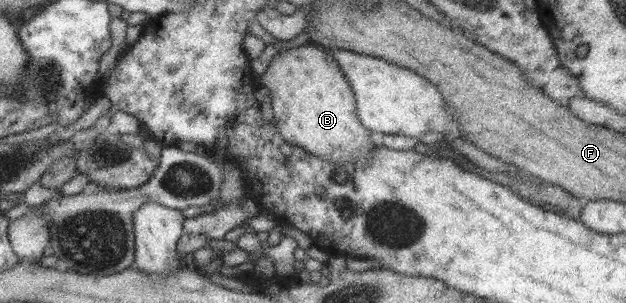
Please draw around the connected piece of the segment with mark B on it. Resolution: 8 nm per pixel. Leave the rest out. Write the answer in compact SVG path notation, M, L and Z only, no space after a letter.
M312 43L280 51L269 61L266 70L259 76L270 97L276 129L290 146L299 146L306 154L316 158L330 159L334 163L356 163L366 158L374 149L370 130L364 128L356 116L354 92L340 71L331 51L321 51Z

